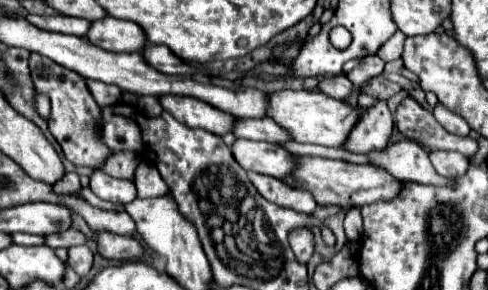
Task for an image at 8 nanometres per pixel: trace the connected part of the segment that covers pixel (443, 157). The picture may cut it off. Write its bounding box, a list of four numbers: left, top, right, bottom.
[430,151,470,179]

